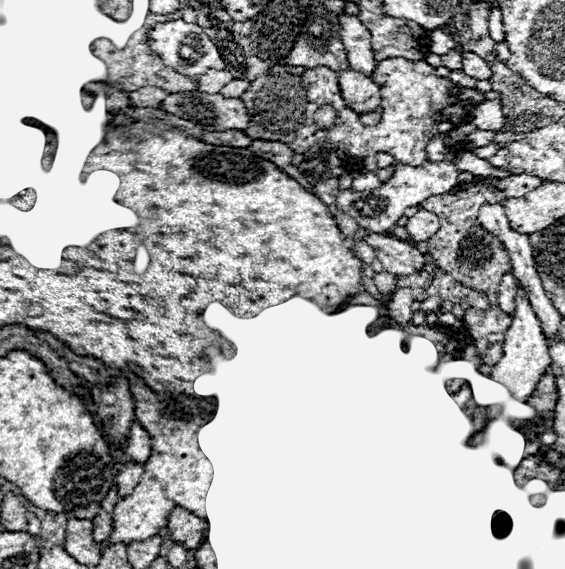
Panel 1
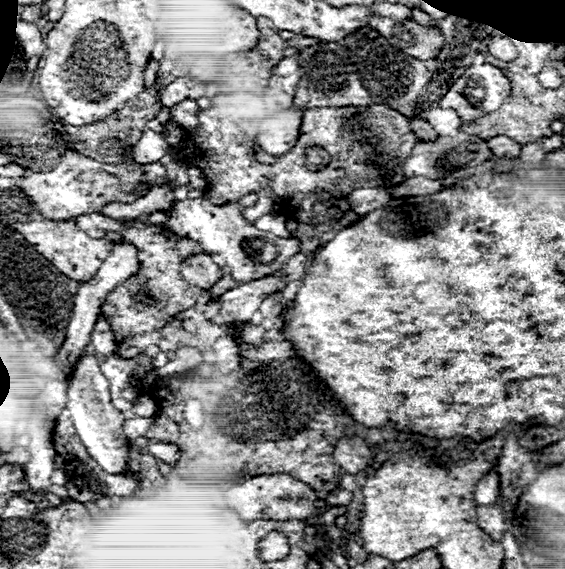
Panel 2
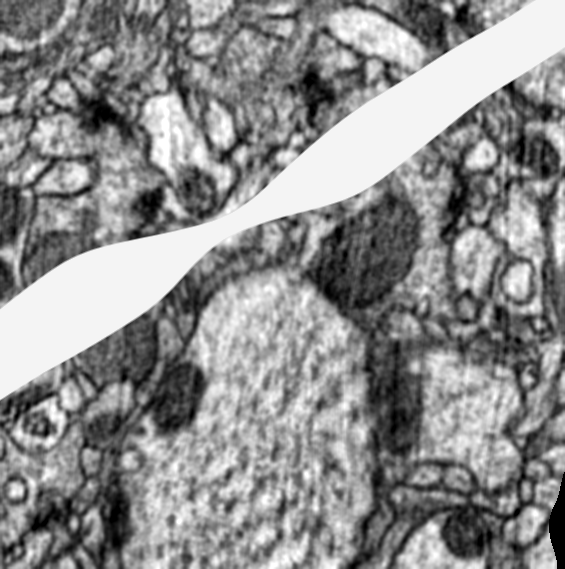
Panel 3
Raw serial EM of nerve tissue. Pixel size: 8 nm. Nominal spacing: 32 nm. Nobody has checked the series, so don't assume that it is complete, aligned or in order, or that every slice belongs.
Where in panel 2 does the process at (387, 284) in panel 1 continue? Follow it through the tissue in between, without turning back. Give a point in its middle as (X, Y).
(252, 334)

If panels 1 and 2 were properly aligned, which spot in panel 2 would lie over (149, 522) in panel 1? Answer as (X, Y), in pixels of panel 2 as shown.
(466, 564)

